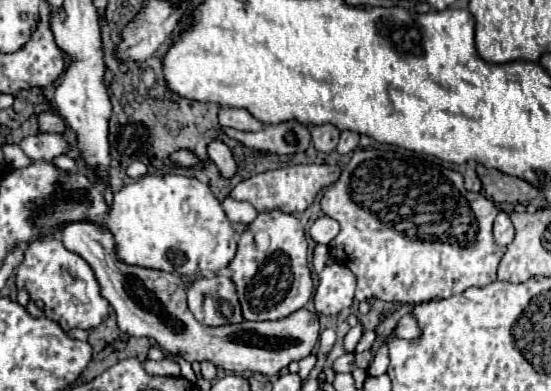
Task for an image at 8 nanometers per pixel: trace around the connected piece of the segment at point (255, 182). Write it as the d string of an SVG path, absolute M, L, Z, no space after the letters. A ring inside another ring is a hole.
M300 164L300 166L286 166L286 168L278 168L278 170L268 170L262 174L254 174L242 182L238 182L232 192L230 198L238 200L238 202L250 202L256 212L272 212L272 210L282 210L282 212L304 212L316 198L316 194L328 186L334 184L338 180L340 168L338 166L330 166L330 164Z

